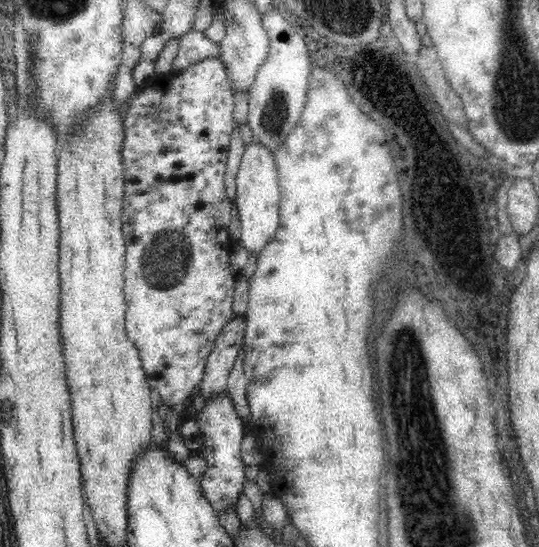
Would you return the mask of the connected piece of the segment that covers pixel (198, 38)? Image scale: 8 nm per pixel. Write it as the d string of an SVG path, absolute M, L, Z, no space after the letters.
M193 26L183 36L180 36L178 46L171 73L183 72L205 58L218 58L222 61L219 43L210 41L205 37L204 32L193 29Z

